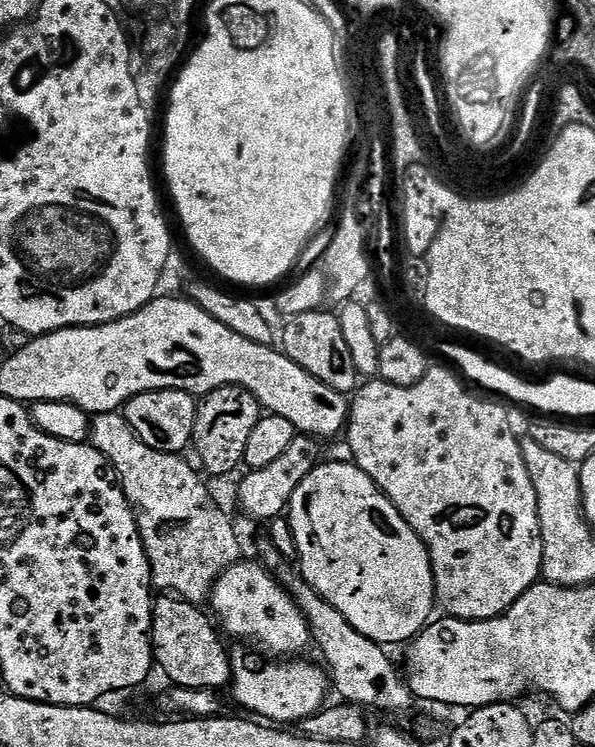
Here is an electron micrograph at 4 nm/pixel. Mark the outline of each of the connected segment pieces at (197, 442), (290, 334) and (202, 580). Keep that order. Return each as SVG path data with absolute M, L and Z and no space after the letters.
M219 388L209 392L199 401L196 410L196 425L192 435L192 444L204 463L203 471L209 477L224 476L237 467L241 467L246 454L246 441L250 438L250 430L254 430L260 421L262 409L252 393L244 388Z
M319 310L289 316L283 321L284 333L280 336L279 347L285 356L289 356L306 374L318 378L330 390L338 390L345 394L355 393L362 378L354 366L345 335L342 334L342 322L335 311Z
M119 411L101 412L92 420L90 443L110 461L126 498L133 506L136 525L152 567L153 585L179 596L181 600L189 600L197 606L203 605L211 597L216 579L242 556L236 528L232 525L231 518L216 505L215 498L208 493L208 488L204 485L205 477L199 471L196 473L183 460L183 455L159 452L146 446L146 442L142 442L142 438L134 434L134 430L128 425L128 419Z

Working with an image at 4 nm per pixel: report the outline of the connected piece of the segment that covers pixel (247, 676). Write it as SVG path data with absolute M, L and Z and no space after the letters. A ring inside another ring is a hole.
M233 647L230 652L232 662L230 693L232 692L233 698L248 711L245 713L264 722L292 726L325 707L327 700L324 699L327 698L328 692L330 696L330 676L319 663L316 665L304 660L308 658L265 658L255 651L247 652L244 649L247 647L236 647L240 648Z

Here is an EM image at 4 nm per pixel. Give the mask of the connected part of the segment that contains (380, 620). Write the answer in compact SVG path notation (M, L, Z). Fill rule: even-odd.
M331 462L317 464L314 470L310 470L310 474L306 474L306 478L302 478L302 486L298 486L298 490L294 490L292 500L288 503L286 509L287 520L287 527L294 534L294 551L296 551L297 558L300 559L300 564L298 563L300 575L320 597L326 602L330 602L330 606L334 606L334 610L338 610L338 614L342 614L346 618L346 622L350 622L350 626L354 626L354 630L358 630L358 634L370 638L381 646L389 646L388 644L404 646L415 640L416 635L423 628L428 627L434 616L432 607L435 609L438 604L436 583L434 582L428 547L424 545L422 538L406 522L406 518L402 518L402 514L398 514L398 510L390 502L390 498L384 496L379 486L357 464L334 464Z

